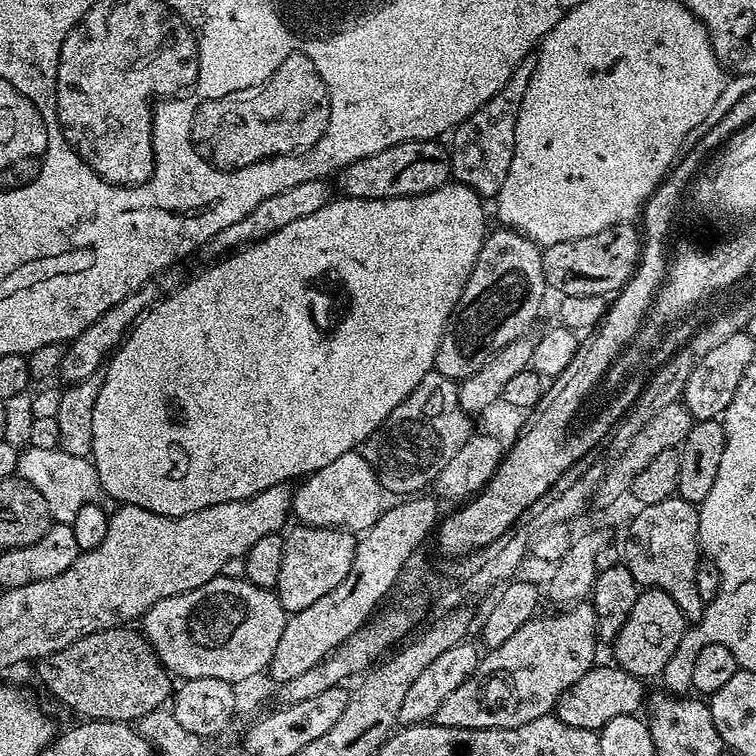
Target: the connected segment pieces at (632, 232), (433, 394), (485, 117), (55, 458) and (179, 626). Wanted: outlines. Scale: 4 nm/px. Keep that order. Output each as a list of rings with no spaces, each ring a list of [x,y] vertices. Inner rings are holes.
[[[631,223],[607,228],[589,238],[567,240],[547,245],[543,250],[543,276],[545,285],[560,292],[559,295],[582,294],[611,295],[619,291],[632,276],[639,263],[642,240]]]
[[[430,371],[418,386],[406,397],[382,422],[379,430],[372,435],[371,440],[364,441],[362,454],[372,464],[380,475],[380,485],[385,493],[396,495],[396,498],[408,498],[420,494],[427,486],[435,485],[438,474],[446,470],[446,462],[466,446],[466,442],[474,435],[473,417],[462,410],[460,405],[460,390],[457,381],[446,378],[438,371]]]
[[[535,55],[527,56],[510,74],[510,82],[483,104],[470,118],[462,121],[450,133],[450,159],[452,162],[452,180],[465,184],[482,198],[494,198],[510,174],[510,158],[514,158],[514,126],[518,122],[518,110],[522,110],[522,98],[526,98],[526,86],[536,73]]]
[[[30,446],[23,449],[19,458],[17,475],[39,490],[50,508],[55,523],[71,524],[78,511],[82,510],[86,504],[95,503],[102,492],[97,468],[93,466],[91,459],[66,454],[59,448],[43,450]]]
[[[218,575],[186,594],[154,602],[154,606],[142,617],[142,631],[144,637],[152,643],[156,657],[173,677],[181,681],[194,678],[222,678],[233,685],[242,678],[267,669],[274,654],[274,646],[278,646],[278,638],[282,638],[282,630],[288,618],[289,613],[285,612],[279,596],[273,589],[254,586],[245,579]]]

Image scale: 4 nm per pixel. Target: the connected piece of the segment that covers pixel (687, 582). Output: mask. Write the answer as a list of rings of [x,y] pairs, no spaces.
[[[677,494],[662,502],[643,505],[639,511],[628,528],[628,541],[622,544],[623,563],[627,564],[630,574],[634,574],[637,585],[670,594],[685,617],[695,617],[702,608],[702,601],[698,598],[698,581],[694,579],[702,558],[698,534],[699,507]]]

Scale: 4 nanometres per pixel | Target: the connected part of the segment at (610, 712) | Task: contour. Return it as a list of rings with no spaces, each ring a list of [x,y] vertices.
[[[593,666],[589,672],[582,674],[582,678],[578,678],[578,682],[574,682],[574,686],[570,686],[570,690],[566,690],[558,698],[554,715],[566,722],[566,726],[578,726],[578,730],[599,733],[606,722],[614,722],[614,718],[623,716],[635,716],[645,707],[645,681],[641,677],[615,666],[600,667]]]

